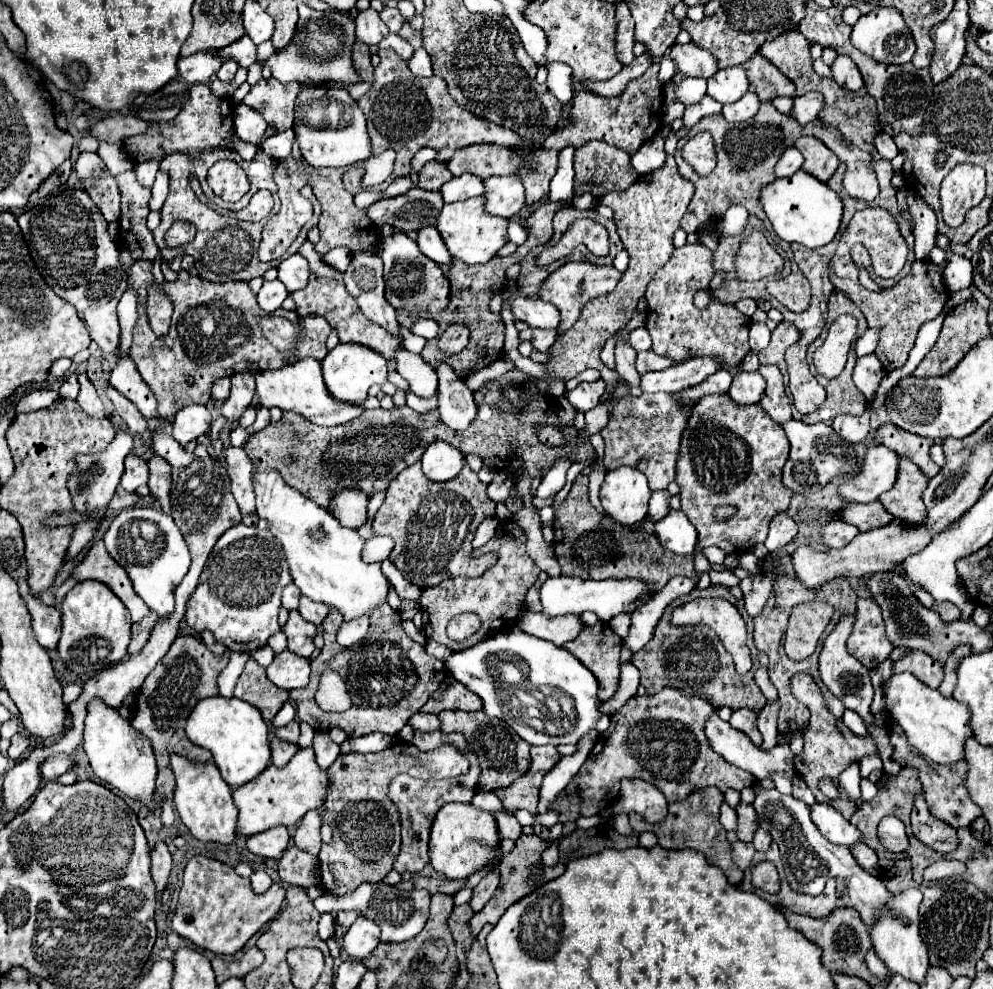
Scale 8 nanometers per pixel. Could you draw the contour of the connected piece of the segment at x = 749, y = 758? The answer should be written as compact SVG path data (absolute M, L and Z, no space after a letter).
M716 712L708 718L708 724L706 724L706 736L708 736L708 744L712 744L712 750L718 752L720 756L724 756L730 764L742 768L742 770L748 770L752 772L758 780L764 780L768 778L772 772L786 772L786 774L794 774L794 764L792 764L792 750L788 744L778 744L776 748L764 752L760 750L758 746L754 746L748 736L744 736L742 732L734 730L728 722L724 722Z

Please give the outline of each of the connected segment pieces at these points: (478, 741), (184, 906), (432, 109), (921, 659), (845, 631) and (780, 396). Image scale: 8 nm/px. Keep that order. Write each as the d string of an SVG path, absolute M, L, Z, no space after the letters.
M444 710L444 712L440 712L440 720L442 720L444 732L462 732L466 736L468 744L472 746L472 750L476 752L476 756L480 760L480 768L482 768L482 776L480 776L480 784L478 784L482 792L504 788L528 772L530 744L526 744L520 736L516 736L516 732L510 726L506 726L502 720L488 718L482 710L480 712Z
M194 856L186 864L184 884L174 916L174 930L184 930L184 938L194 942L198 948L214 954L236 954L280 912L284 894L286 890L280 884L272 884L264 894L254 894L250 880L238 876L234 868L208 856Z
M378 50L378 56L380 64L374 68L372 88L362 98L358 98L358 106L362 108L368 122L368 134L372 138L372 154L384 152L388 148L396 152L396 166L388 182L392 182L398 176L408 176L410 160L424 146L438 150L436 160L448 162L448 158L458 148L470 144L498 144L506 148L522 144L516 132L496 126L488 120L482 120L474 116L470 110L462 108L448 94L446 82L442 78L412 76L406 62L394 50Z
M912 650L908 656L904 656L900 662L892 666L892 674L900 672L914 674L920 682L924 682L930 688L938 688L944 678L942 664L936 664L936 660L932 660L926 652L920 650Z
M844 616L840 620L840 624L836 626L836 630L832 634L828 634L826 642L824 642L824 648L820 652L820 678L822 682L828 686L828 690L848 708L848 710L854 710L856 714L860 714L860 718L864 720L864 726L868 730L868 734L876 740L876 748L880 748L880 758L884 762L884 772L886 774L898 774L898 770L902 768L896 760L892 760L892 744L890 744L890 736L888 736L888 730L882 728L882 726L876 726L874 724L874 716L870 714L870 704L872 704L872 698L874 698L874 688L870 684L870 674L868 674L868 668L864 668L854 656L848 654L846 650L846 640L852 632L852 622L854 622L854 616Z
M760 366L758 372L766 380L766 390L760 400L762 408L770 414L774 422L786 424L792 418L792 412L790 412L790 400L786 398L782 384L782 372L778 370L778 366Z

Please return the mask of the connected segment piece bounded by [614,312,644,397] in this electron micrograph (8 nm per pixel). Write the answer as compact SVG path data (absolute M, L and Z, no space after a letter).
M636 312L632 316L632 320L614 334L614 338L616 338L616 372L632 388L630 389L630 394L634 397L641 396L642 390L640 390L640 374L636 372L636 366L634 366L634 362L636 362L636 350L630 346L628 334L632 330L636 330L638 326L644 326L644 316L640 312Z

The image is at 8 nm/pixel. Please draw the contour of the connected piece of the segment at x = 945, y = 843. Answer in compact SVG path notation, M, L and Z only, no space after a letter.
M916 796L916 802L914 802L914 810L912 810L912 830L914 830L914 836L924 842L926 846L934 848L936 852L940 852L942 856L950 854L952 850L958 848L958 836L956 836L956 830L948 824L944 824L942 820L936 820L926 802L924 802L924 796Z

